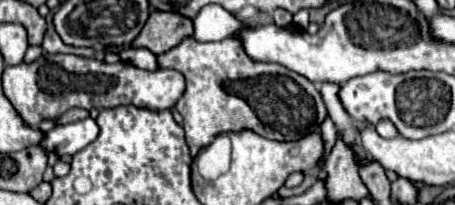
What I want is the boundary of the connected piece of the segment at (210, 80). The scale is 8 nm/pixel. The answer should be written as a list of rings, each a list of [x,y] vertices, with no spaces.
[[[185,38],[175,48],[159,54],[157,64],[159,68],[179,70],[185,76],[187,90],[175,108],[183,116],[183,130],[193,158],[223,132],[253,130],[269,140],[295,142],[313,130],[319,132],[327,118],[325,102],[313,82],[279,64],[251,60],[233,38],[209,44]]]

